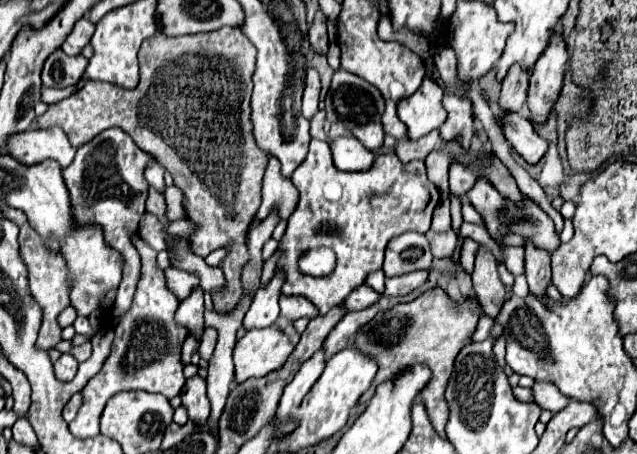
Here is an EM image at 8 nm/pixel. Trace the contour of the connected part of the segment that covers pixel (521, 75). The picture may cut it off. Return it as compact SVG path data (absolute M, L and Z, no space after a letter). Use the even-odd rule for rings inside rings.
M512 65L512 69L508 71L508 75L502 81L502 93L500 93L500 113L496 115L496 119L500 119L502 113L506 111L520 111L526 97L528 97L528 79L530 79L530 71L520 67L520 65Z

